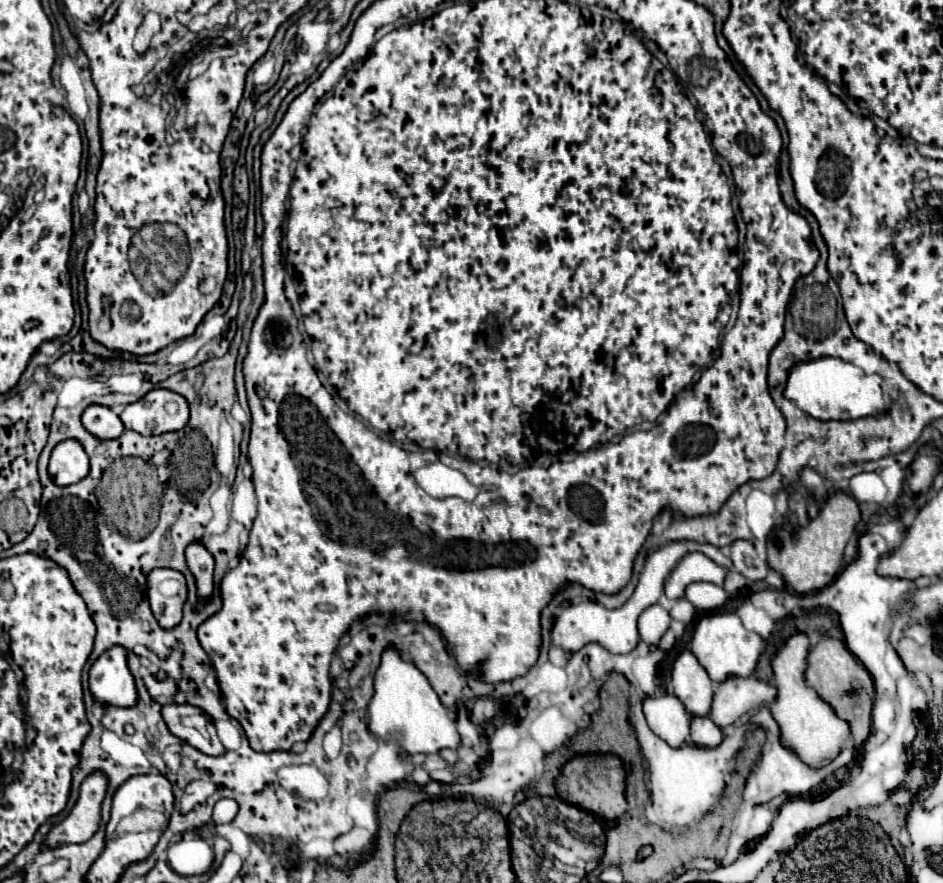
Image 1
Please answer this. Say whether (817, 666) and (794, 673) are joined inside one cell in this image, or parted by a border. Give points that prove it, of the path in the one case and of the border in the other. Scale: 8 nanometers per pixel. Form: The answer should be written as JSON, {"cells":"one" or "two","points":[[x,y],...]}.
{"cells":"two","points":[[812,647],[807,658],[806,681],[812,689],[818,692],[818,695],[821,695],[822,699],[826,700],[826,703],[830,704]]}

